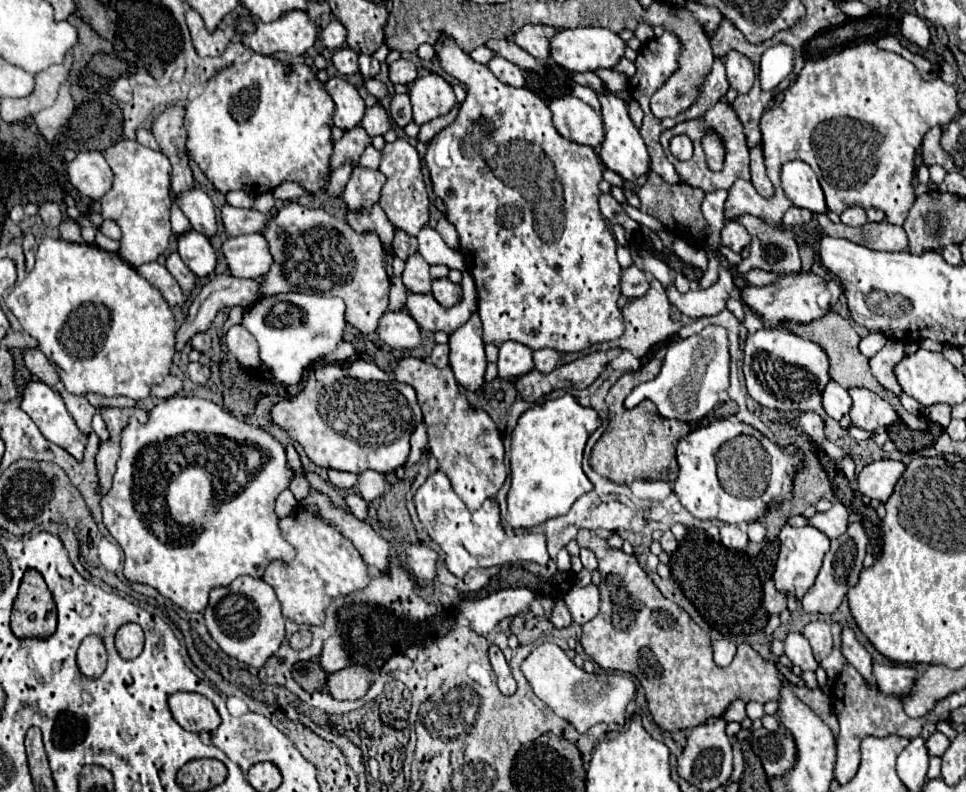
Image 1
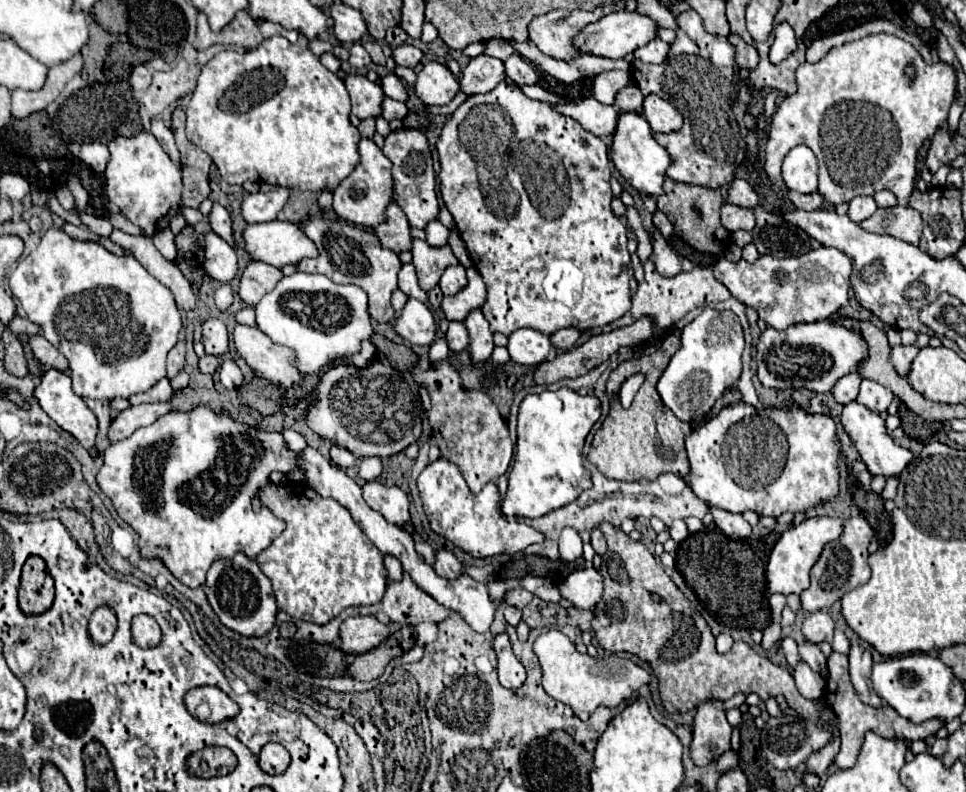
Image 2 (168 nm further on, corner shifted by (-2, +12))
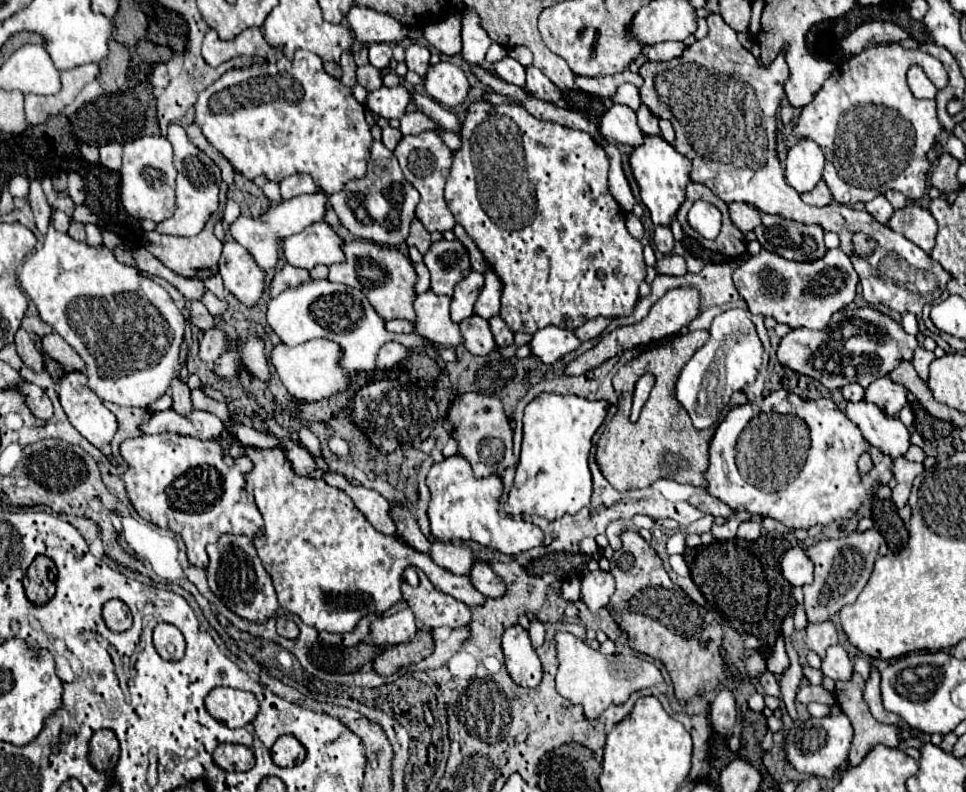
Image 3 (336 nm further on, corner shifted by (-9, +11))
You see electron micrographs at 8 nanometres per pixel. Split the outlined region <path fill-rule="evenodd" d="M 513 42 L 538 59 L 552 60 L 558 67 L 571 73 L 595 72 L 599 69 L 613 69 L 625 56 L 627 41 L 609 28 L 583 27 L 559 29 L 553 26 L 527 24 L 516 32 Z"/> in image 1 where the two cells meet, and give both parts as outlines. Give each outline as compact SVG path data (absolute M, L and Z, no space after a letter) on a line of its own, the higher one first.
M527 24L516 32L512 39L517 46L526 50L534 58L551 60L550 44L553 36L560 31L561 29L553 26Z
M583 27L561 29L551 41L551 60L558 67L571 73L595 72L599 69L613 69L625 56L627 41L609 28Z

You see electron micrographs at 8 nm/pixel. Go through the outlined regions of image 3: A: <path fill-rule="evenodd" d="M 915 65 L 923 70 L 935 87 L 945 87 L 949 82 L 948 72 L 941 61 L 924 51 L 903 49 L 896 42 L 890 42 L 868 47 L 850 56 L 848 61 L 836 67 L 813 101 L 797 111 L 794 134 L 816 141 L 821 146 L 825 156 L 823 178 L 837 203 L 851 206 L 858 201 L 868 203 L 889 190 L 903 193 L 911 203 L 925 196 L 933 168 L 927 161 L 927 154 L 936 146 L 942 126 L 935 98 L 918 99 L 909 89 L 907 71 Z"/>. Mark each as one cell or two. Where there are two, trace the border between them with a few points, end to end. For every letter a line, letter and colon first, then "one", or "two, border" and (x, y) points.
A: one

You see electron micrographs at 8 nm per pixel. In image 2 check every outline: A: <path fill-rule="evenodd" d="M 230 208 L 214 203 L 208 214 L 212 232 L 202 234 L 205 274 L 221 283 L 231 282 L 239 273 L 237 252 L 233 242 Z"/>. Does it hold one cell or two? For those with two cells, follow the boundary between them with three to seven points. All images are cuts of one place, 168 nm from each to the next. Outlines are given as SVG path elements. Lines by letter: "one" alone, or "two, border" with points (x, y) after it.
A: two, border (212, 231), (223, 239), (234, 247)

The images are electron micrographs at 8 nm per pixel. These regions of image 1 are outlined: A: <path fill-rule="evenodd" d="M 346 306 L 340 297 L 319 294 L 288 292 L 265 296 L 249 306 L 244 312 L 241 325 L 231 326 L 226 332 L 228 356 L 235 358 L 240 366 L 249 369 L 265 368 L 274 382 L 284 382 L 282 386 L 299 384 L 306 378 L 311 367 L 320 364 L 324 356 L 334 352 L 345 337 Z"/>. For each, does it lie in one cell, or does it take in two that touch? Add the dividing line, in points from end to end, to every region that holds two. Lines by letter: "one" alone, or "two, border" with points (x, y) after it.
A: two, border (240, 325), (255, 340), (262, 367)

